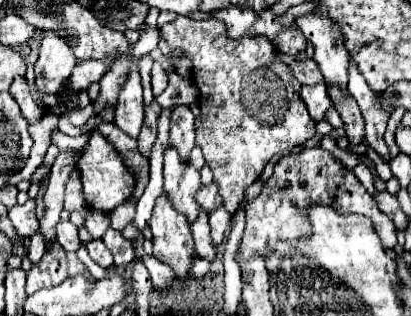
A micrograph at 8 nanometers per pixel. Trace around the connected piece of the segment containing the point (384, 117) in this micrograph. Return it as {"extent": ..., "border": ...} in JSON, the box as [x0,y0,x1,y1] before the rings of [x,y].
{"extent":[347,59,389,161],"border":[[[349,59],[349,85],[347,89],[351,91],[351,95],[357,99],[359,109],[363,113],[365,119],[365,141],[385,159],[389,161],[389,149],[383,141],[383,133],[389,121],[389,113],[383,105],[383,99],[379,97],[377,91],[373,91],[367,81],[363,79],[357,63],[353,59]]]}

